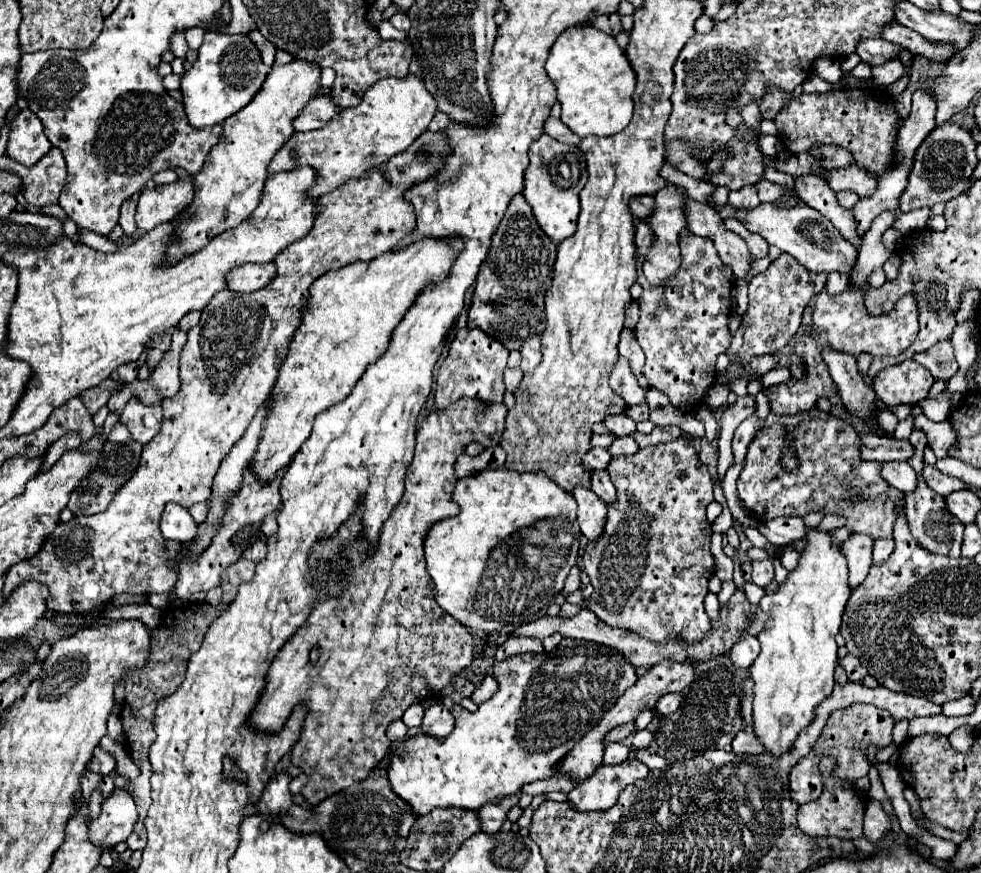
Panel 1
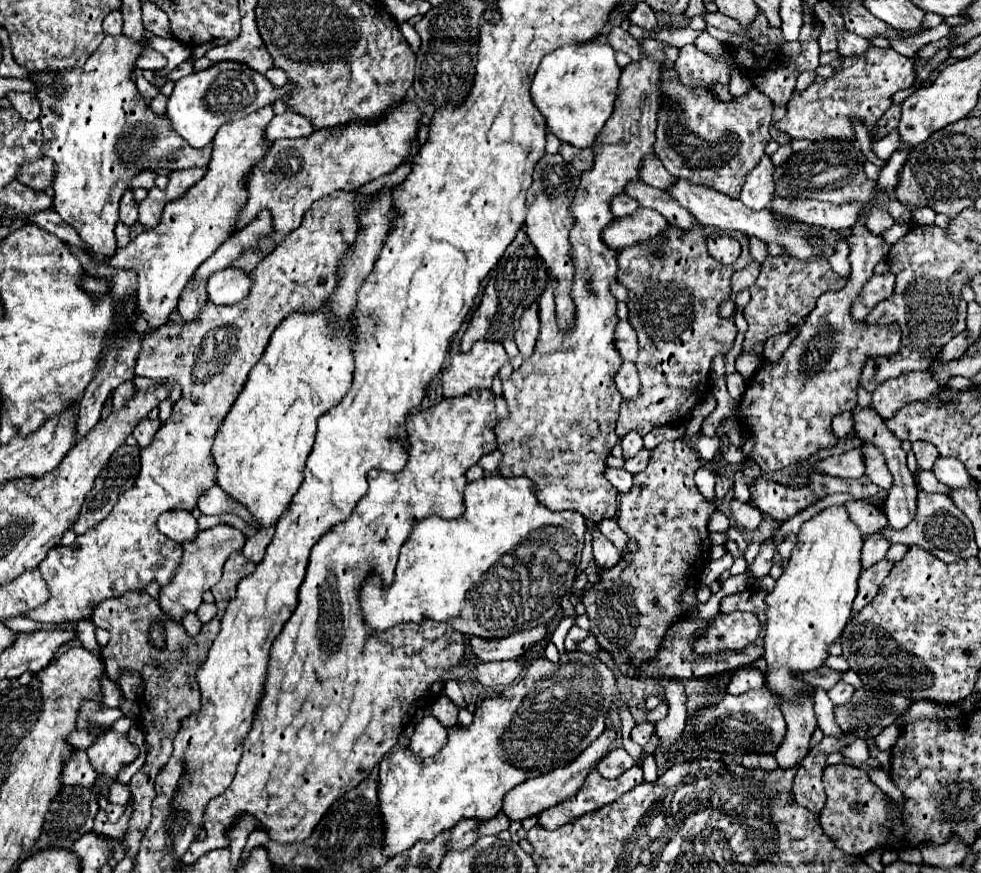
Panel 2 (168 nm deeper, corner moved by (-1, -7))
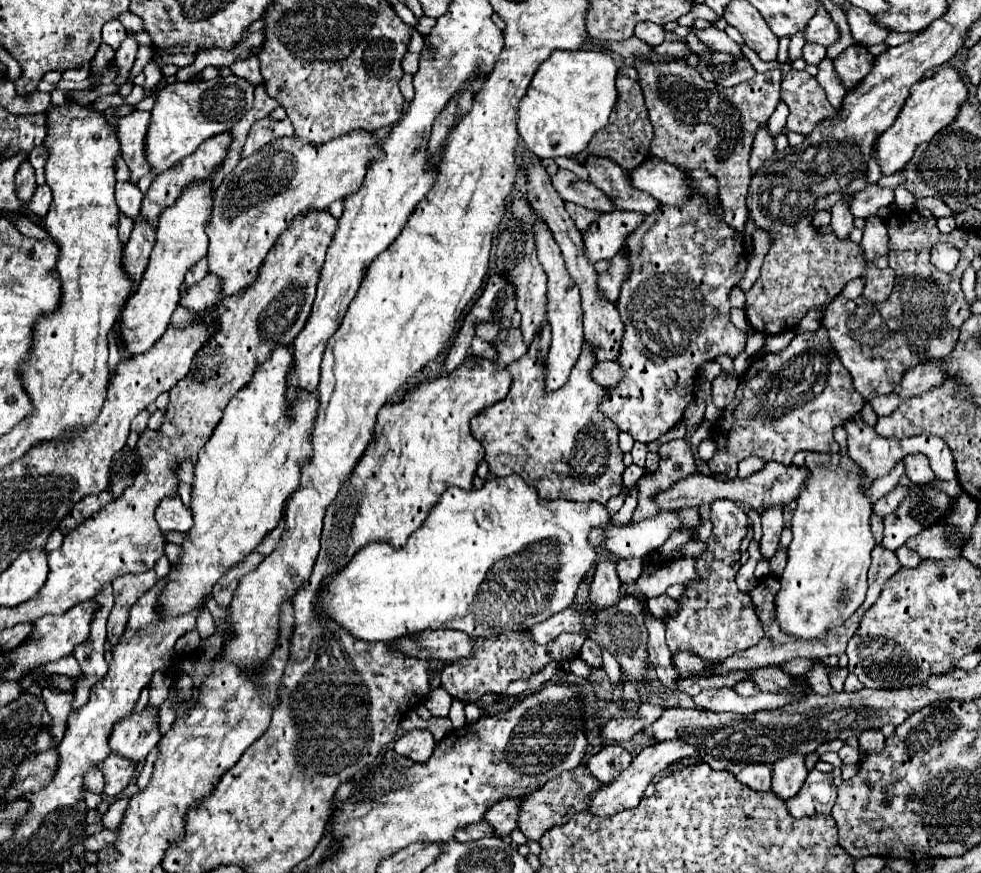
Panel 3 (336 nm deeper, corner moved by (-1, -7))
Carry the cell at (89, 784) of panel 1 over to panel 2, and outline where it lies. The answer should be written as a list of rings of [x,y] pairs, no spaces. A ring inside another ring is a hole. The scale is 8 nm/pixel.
[[[74,749],[72,757],[64,761],[60,775],[62,785],[92,785],[96,781],[96,771],[92,769],[86,749]]]

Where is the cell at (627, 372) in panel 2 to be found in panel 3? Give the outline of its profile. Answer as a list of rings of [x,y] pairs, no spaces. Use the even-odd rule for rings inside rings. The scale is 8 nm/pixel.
[[[598,361],[596,367],[592,369],[592,377],[600,385],[612,389],[614,385],[618,385],[624,379],[624,371],[622,371],[618,361]]]

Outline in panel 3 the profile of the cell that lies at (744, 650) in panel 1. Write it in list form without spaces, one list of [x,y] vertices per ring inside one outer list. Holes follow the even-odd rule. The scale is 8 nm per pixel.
[[[740,681],[740,683],[736,683],[732,689],[734,689],[740,697],[752,697],[752,695],[758,693],[754,681]]]

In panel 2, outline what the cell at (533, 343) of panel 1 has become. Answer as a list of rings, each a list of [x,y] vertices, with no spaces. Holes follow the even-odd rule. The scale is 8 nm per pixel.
[[[538,301],[532,303],[532,309],[528,309],[528,313],[524,313],[524,317],[520,317],[520,327],[514,335],[514,341],[520,349],[520,353],[524,357],[530,357],[534,351],[534,343],[538,339]]]

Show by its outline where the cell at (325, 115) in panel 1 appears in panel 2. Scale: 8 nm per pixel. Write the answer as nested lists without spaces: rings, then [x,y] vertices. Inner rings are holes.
[[[286,111],[284,115],[276,115],[264,129],[264,139],[268,143],[276,141],[276,139],[296,139],[296,137],[306,137],[310,135],[314,129],[310,125],[310,121],[298,113],[290,113]]]

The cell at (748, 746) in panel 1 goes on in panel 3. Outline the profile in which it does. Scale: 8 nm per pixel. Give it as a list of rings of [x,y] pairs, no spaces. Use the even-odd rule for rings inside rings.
[[[748,763],[742,767],[742,771],[736,777],[750,789],[768,791],[772,783],[772,769],[766,763]]]

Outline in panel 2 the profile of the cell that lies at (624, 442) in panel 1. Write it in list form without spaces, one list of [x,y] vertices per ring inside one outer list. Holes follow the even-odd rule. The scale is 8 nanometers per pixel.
[[[642,449],[636,457],[626,459],[624,469],[626,469],[626,471],[630,471],[630,473],[638,473],[638,471],[644,471],[644,469],[646,469],[648,461],[650,461],[650,451],[648,451],[648,449]]]

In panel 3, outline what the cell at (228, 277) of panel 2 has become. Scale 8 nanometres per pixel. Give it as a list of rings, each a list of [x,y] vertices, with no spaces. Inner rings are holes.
[[[206,275],[204,281],[192,285],[192,289],[186,289],[186,295],[180,299],[180,303],[196,313],[212,307],[218,297],[222,295],[222,279],[218,275]]]

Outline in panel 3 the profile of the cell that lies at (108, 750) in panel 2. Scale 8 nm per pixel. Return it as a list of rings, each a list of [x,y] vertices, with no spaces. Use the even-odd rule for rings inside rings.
[[[146,707],[138,715],[128,715],[114,725],[108,739],[110,749],[134,763],[146,759],[150,749],[160,741],[158,733],[158,711]]]

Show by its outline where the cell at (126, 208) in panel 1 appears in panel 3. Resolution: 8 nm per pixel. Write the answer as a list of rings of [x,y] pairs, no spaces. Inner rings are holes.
[[[116,183],[116,203],[120,207],[120,211],[130,217],[136,219],[140,213],[140,203],[142,203],[142,193],[140,189],[136,189],[136,185],[132,183]]]

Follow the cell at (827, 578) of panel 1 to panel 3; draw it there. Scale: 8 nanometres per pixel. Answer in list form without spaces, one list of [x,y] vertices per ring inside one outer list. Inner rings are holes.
[[[808,453],[806,463],[810,465],[812,477],[806,481],[806,489],[796,499],[798,507],[792,517],[794,539],[788,547],[788,565],[780,577],[780,591],[774,597],[776,621],[786,635],[796,639],[822,639],[828,629],[844,623],[864,601],[866,595],[866,573],[870,567],[870,551],[876,541],[870,533],[872,503],[862,491],[860,467],[842,455]]]

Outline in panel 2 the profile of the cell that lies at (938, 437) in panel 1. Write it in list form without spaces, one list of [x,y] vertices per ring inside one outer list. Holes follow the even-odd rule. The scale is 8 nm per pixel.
[[[916,441],[912,445],[912,451],[916,455],[916,461],[918,461],[918,467],[920,469],[932,469],[936,457],[940,455],[938,449],[932,443],[926,443],[926,441]]]

